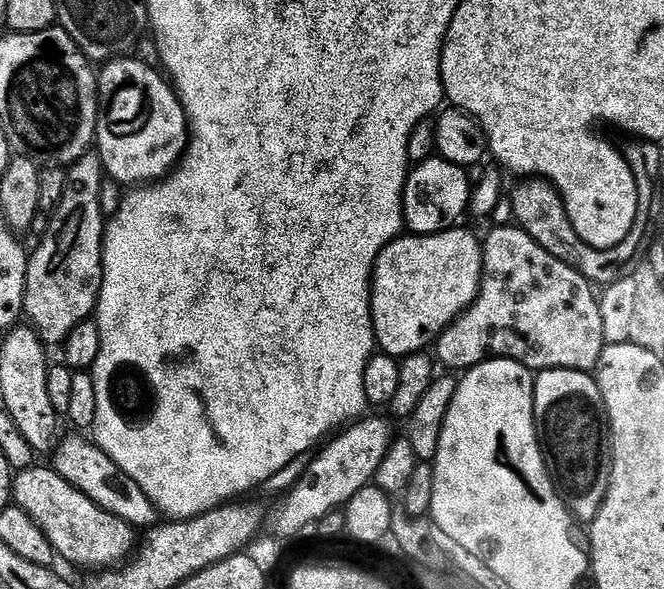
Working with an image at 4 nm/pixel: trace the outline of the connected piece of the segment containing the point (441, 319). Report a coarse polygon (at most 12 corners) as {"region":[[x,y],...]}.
{"region":[[464,226],[397,238],[376,259],[381,353],[435,345],[475,300]]}

